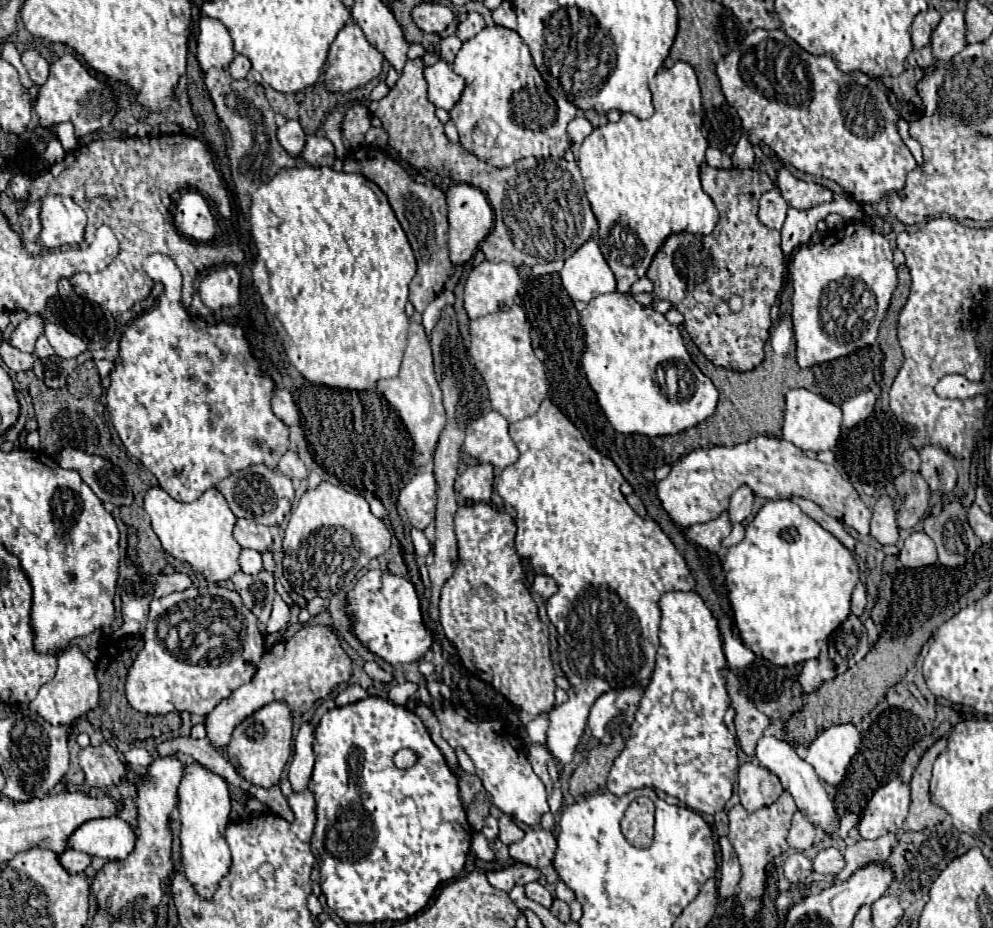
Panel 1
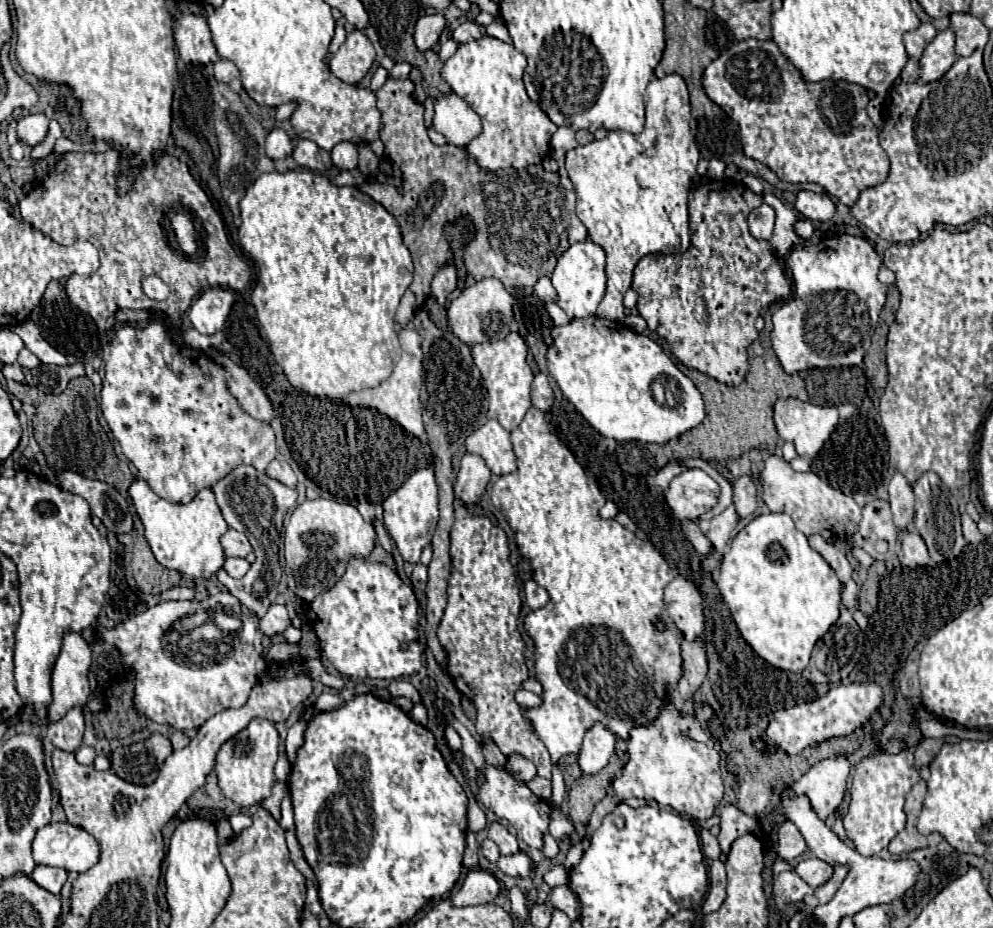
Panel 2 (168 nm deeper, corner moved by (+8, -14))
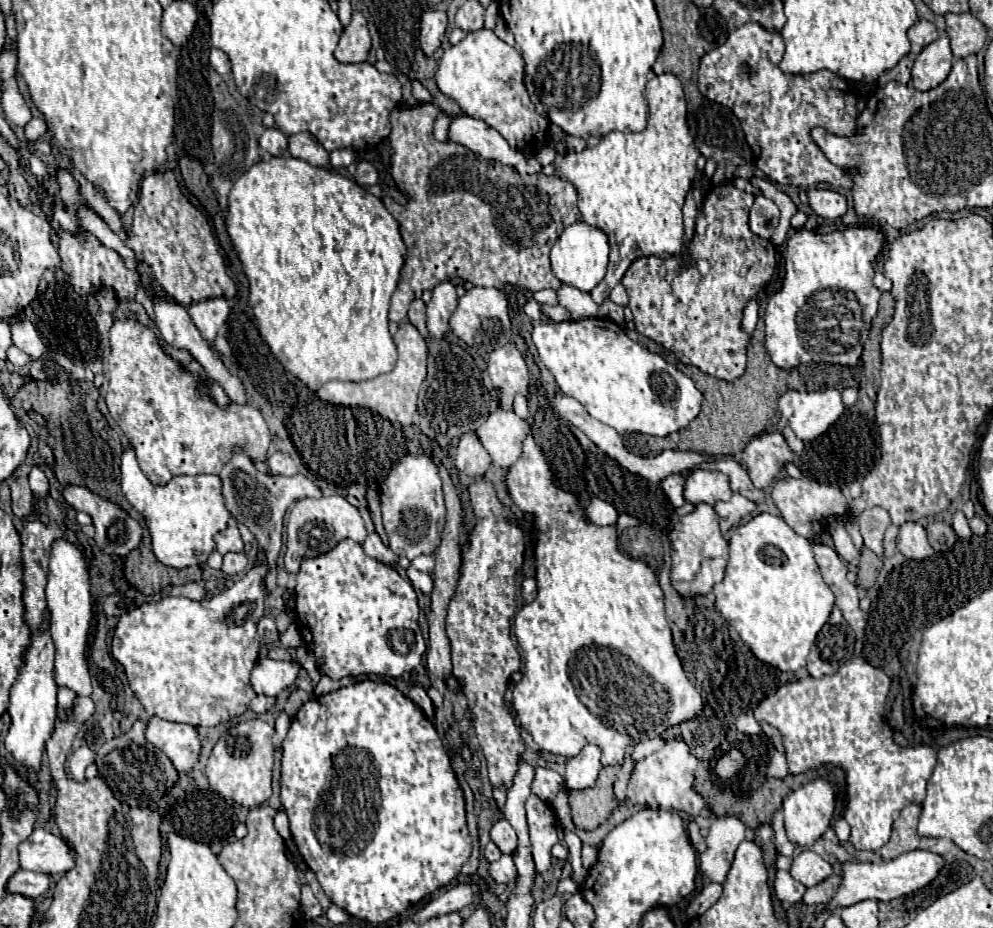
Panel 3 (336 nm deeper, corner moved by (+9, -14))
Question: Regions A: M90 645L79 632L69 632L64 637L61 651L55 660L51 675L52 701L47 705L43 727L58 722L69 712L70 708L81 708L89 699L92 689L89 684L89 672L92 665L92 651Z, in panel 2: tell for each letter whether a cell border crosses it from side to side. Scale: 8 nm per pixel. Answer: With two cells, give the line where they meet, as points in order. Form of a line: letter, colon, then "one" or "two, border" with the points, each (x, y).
A: one

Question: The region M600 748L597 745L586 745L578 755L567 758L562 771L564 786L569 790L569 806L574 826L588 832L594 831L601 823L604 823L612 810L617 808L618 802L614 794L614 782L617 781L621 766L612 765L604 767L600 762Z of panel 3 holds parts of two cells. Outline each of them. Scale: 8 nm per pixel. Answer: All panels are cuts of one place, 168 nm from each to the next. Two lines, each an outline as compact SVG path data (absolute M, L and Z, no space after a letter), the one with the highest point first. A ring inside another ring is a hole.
M586 745L578 755L567 758L562 771L564 786L568 790L581 791L594 786L600 768L603 765L600 762L600 748L597 745Z
M619 765L603 766L594 786L581 791L569 790L571 818L576 828L594 831L617 808L613 787L619 771Z

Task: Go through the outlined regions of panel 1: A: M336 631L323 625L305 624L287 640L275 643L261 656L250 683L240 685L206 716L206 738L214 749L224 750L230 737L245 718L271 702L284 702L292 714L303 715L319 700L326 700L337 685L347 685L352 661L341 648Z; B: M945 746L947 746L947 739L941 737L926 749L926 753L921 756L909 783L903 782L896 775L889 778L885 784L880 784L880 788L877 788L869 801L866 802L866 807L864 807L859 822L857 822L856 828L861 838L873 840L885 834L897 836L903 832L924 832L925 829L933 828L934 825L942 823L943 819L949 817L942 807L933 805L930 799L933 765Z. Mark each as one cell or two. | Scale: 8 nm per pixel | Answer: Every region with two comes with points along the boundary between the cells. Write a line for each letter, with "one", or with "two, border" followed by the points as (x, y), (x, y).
A: one
B: two, border (909, 783), (910, 803), (901, 825), (903, 831)

